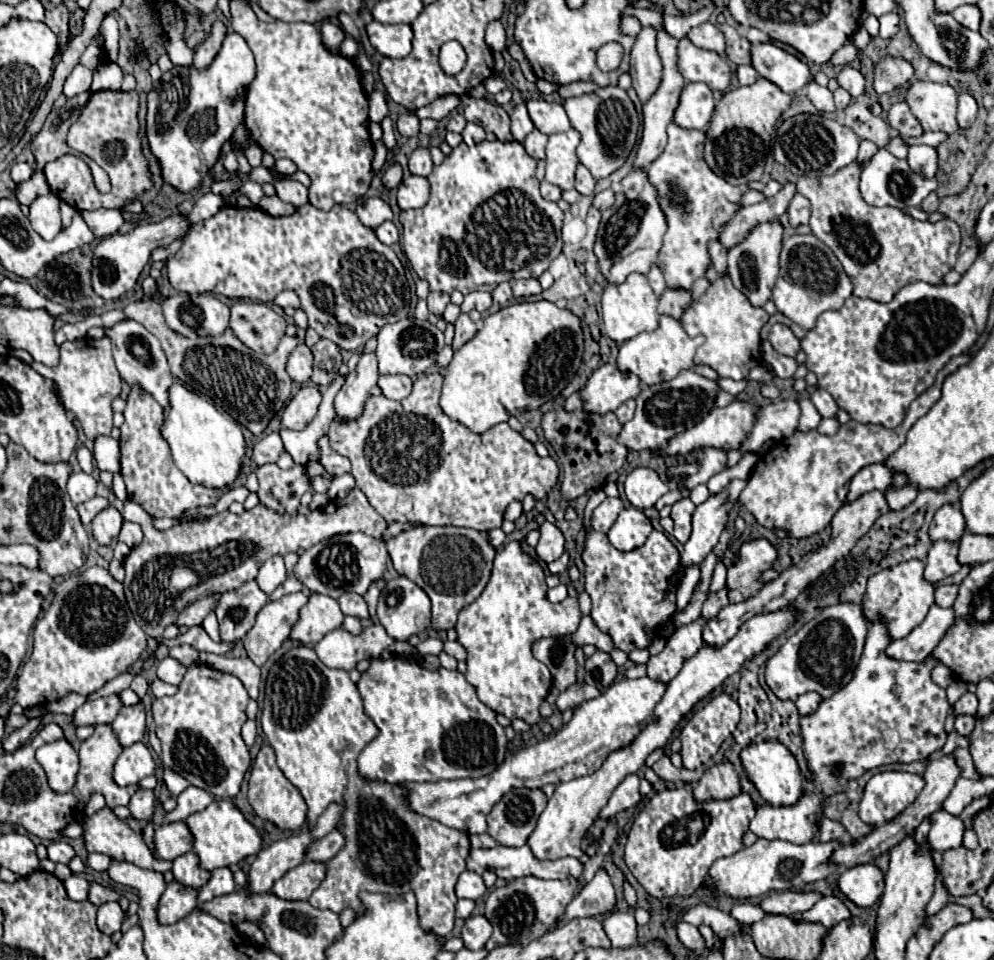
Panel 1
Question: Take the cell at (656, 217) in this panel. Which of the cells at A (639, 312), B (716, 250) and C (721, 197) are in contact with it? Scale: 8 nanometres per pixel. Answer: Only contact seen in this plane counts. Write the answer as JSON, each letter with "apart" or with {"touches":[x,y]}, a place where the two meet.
{"A":{"touches":[627,277]},"B":"apart","C":{"touches":[663,212]}}

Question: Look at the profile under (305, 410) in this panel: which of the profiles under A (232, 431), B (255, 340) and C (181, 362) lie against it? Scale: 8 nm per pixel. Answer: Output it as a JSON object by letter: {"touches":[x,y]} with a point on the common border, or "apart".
{"A":"apart","B":"apart","C":{"touches":[286,401]}}

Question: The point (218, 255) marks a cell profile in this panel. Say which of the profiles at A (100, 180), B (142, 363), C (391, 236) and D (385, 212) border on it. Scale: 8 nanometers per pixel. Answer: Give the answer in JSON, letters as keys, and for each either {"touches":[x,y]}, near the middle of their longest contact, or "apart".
{"A":"apart","B":"apart","C":{"touches":[379,239]},"D":{"touches":[361,221]}}

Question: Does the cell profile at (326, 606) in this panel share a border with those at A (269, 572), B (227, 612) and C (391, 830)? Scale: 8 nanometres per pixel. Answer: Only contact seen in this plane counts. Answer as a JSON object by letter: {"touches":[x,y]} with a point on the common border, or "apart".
{"A":"apart","B":"apart","C":{"touches":[304,644]}}

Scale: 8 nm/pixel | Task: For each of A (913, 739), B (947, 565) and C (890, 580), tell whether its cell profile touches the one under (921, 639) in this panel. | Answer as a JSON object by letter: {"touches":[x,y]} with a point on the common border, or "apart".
{"A":{"touches":[902,659]},"B":"apart","C":{"touches":[916,626]}}

